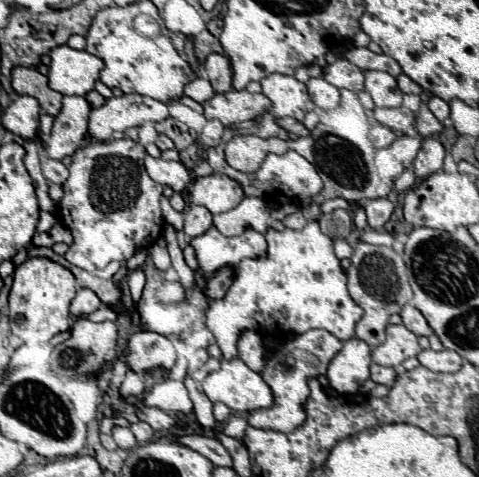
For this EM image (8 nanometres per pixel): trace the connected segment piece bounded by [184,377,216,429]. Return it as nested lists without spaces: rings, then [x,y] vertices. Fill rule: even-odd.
[[[190,377],[184,379],[184,385],[190,393],[190,399],[194,403],[194,413],[196,413],[196,419],[200,421],[200,425],[206,429],[216,429],[216,419],[212,415],[212,401],[198,389],[198,385]]]

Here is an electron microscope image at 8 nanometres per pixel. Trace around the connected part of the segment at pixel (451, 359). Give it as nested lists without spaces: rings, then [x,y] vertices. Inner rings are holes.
[[[426,349],[418,355],[418,361],[428,367],[430,371],[442,371],[442,373],[452,373],[462,367],[462,357],[456,351],[432,351]]]

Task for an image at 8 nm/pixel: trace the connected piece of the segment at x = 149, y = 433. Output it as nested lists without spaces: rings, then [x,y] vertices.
[[[144,421],[132,423],[130,429],[132,429],[134,437],[138,439],[138,443],[148,443],[148,441],[154,437],[154,429],[152,429],[148,423],[144,423]]]

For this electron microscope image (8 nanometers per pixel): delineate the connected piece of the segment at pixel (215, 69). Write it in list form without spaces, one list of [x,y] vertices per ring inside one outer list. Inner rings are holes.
[[[212,53],[206,63],[204,63],[206,71],[208,71],[208,77],[210,77],[210,83],[212,83],[212,89],[216,93],[228,93],[232,89],[232,71],[230,71],[230,63],[224,55],[218,55],[218,53]]]

